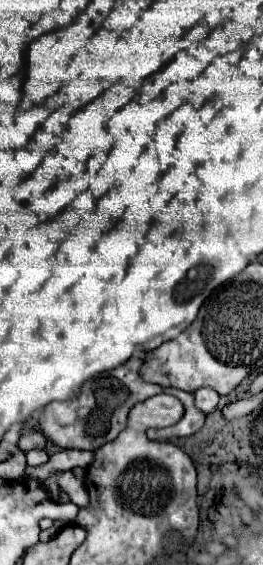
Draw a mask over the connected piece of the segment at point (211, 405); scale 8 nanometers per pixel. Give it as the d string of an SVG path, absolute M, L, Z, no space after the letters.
M210 388L196 390L194 396L196 396L196 408L202 410L204 414L212 412L212 410L216 408L216 404L218 404L218 398L220 398L218 392L216 392L216 390L210 390Z

